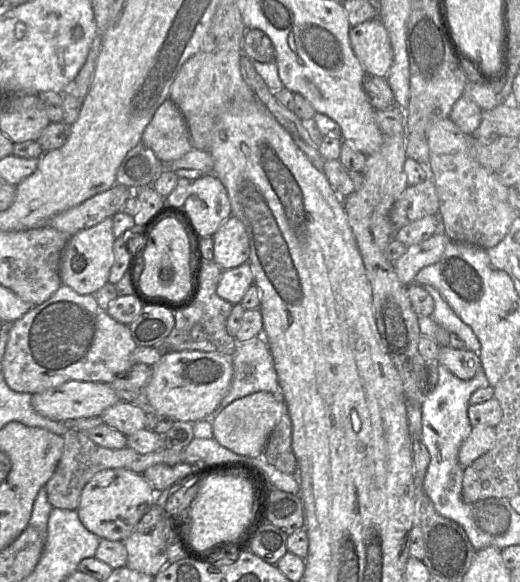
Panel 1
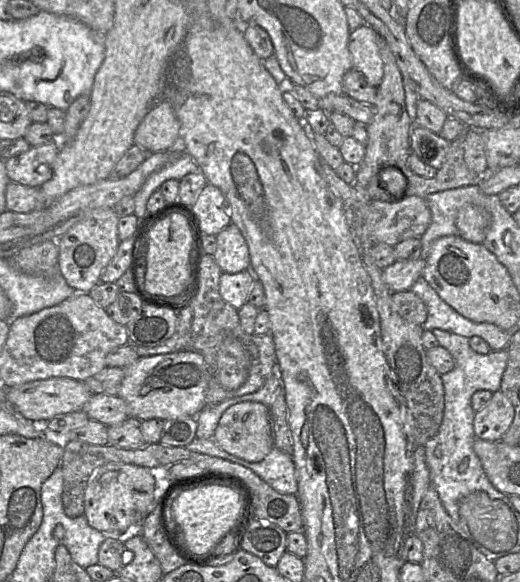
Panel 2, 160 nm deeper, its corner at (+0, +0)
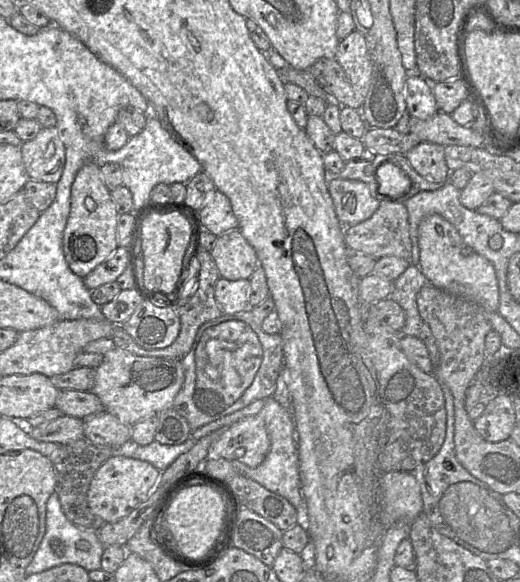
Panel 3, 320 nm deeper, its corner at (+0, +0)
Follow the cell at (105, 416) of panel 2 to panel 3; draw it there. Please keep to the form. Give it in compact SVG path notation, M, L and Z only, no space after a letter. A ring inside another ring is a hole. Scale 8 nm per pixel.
M60 390L55 407L63 415L86 419L104 410L104 407L92 391Z

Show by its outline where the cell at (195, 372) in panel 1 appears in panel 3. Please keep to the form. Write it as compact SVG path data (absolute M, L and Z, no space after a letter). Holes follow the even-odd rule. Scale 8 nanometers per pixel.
M116 346L106 352L101 364L95 368L91 391L100 399L104 410L132 426L140 420L173 407L183 381L184 370L181 359L137 356Z

